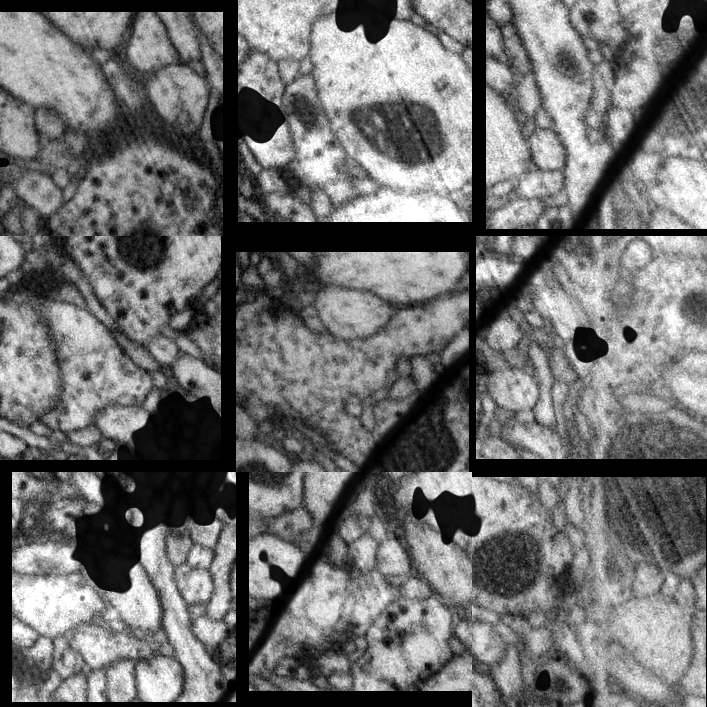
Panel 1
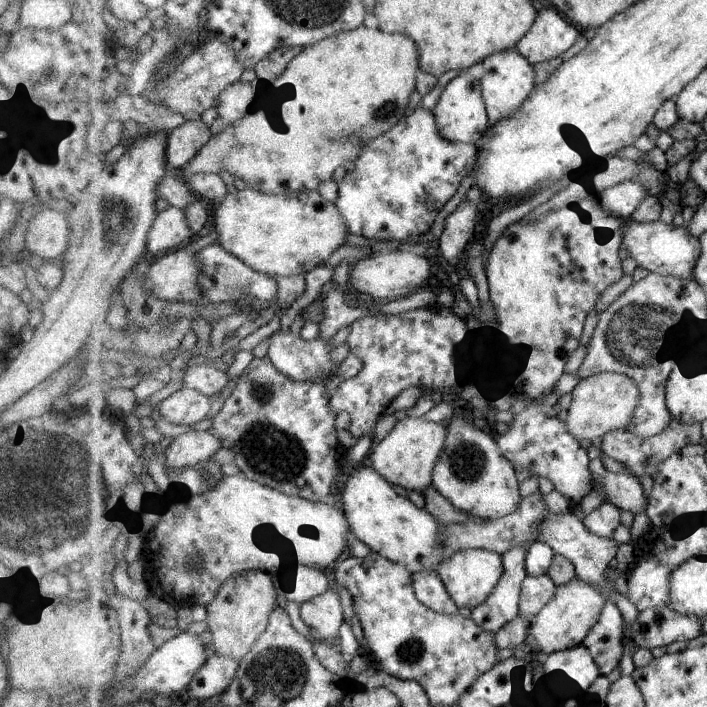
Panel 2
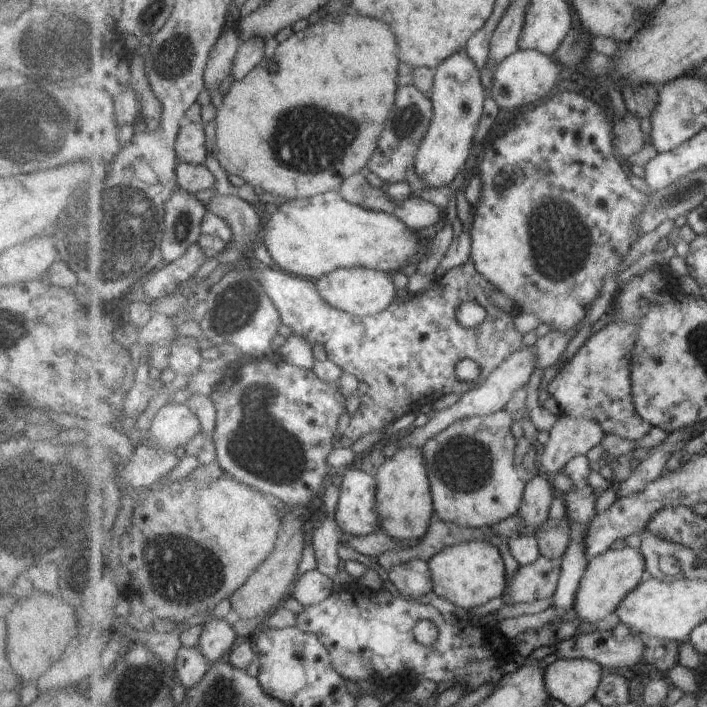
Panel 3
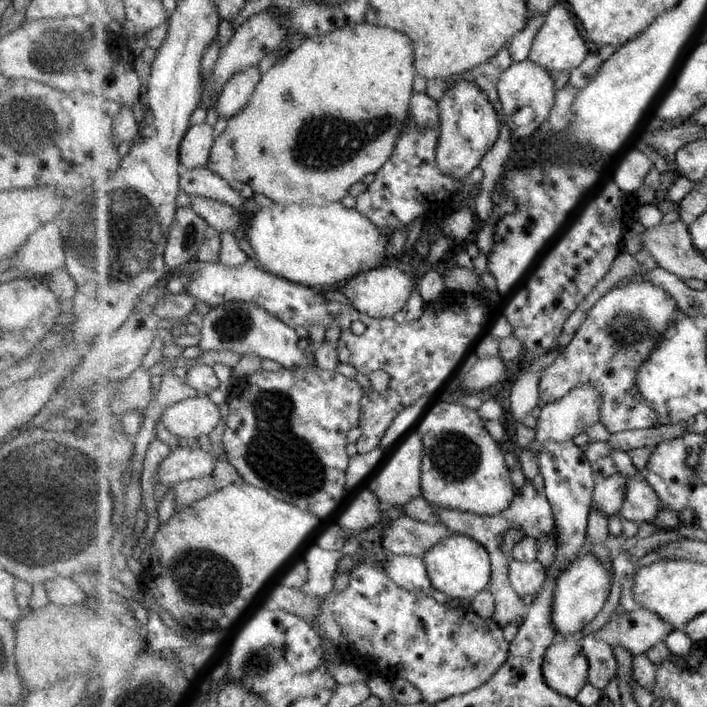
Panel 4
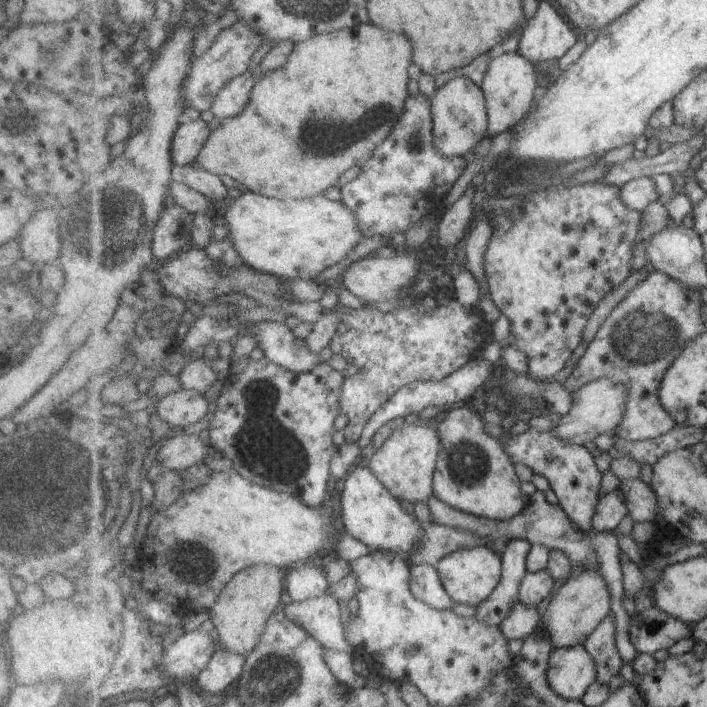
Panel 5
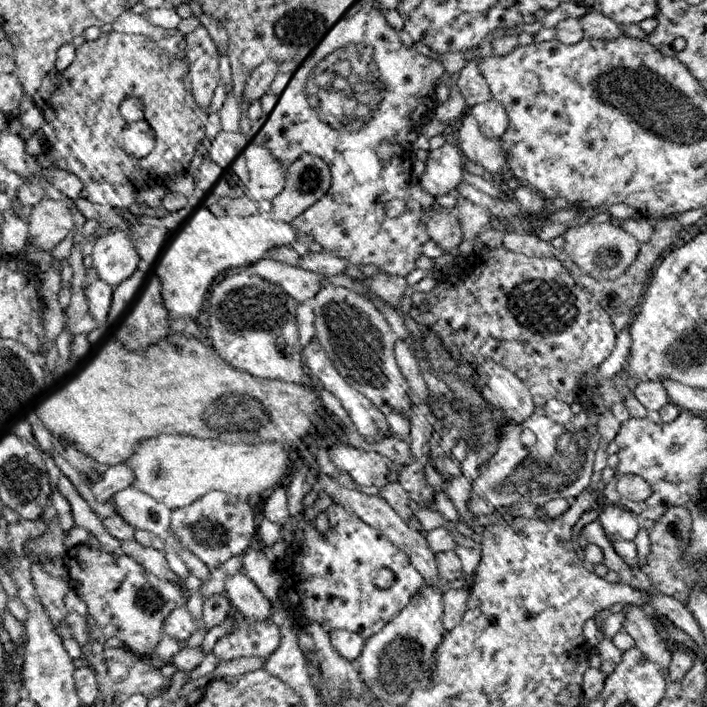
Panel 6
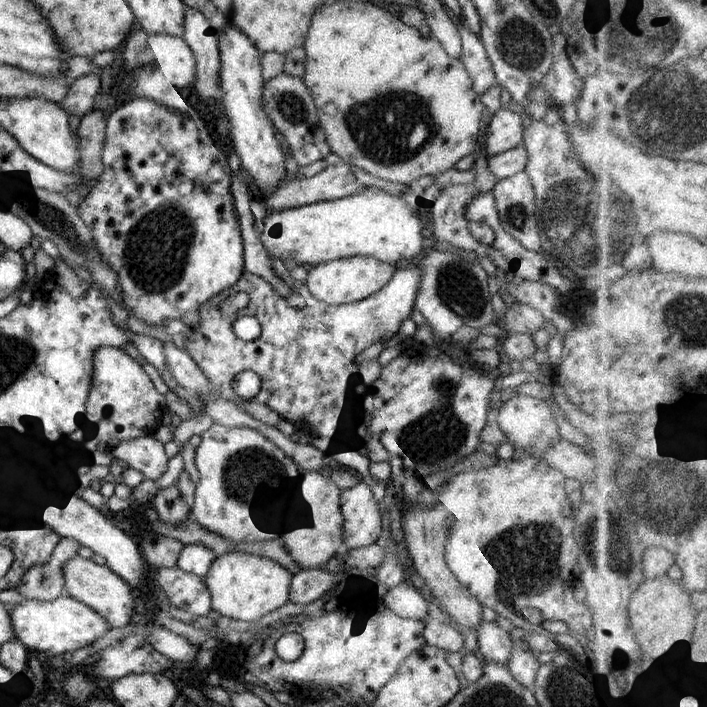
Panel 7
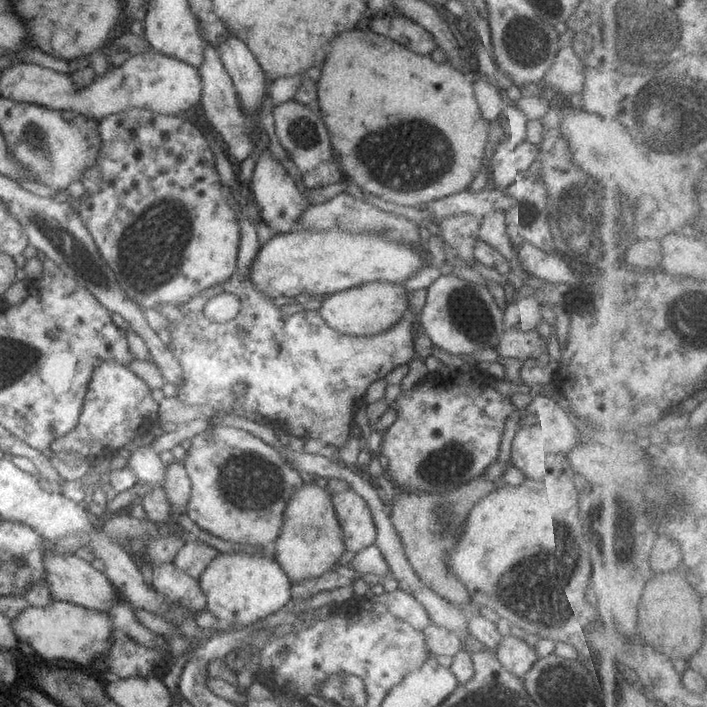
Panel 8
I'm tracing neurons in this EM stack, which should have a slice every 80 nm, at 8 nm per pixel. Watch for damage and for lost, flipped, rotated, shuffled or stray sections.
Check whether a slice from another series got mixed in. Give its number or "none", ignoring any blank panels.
6

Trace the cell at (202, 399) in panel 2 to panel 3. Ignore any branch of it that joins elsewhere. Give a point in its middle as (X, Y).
(173, 426)

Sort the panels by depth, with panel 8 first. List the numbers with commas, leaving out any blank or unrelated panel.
8, 7, 3, 1, 4, 5, 2

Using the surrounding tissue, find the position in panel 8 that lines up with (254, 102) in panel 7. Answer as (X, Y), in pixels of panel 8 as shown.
(265, 129)

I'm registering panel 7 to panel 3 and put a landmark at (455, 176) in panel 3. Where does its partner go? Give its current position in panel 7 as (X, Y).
(242, 164)

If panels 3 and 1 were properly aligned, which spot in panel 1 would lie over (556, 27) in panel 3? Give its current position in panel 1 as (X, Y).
(140, 41)

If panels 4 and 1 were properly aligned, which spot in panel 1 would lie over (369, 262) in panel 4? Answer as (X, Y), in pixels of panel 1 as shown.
(354, 277)

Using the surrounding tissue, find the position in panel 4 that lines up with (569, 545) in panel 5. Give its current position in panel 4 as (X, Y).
(560, 539)

